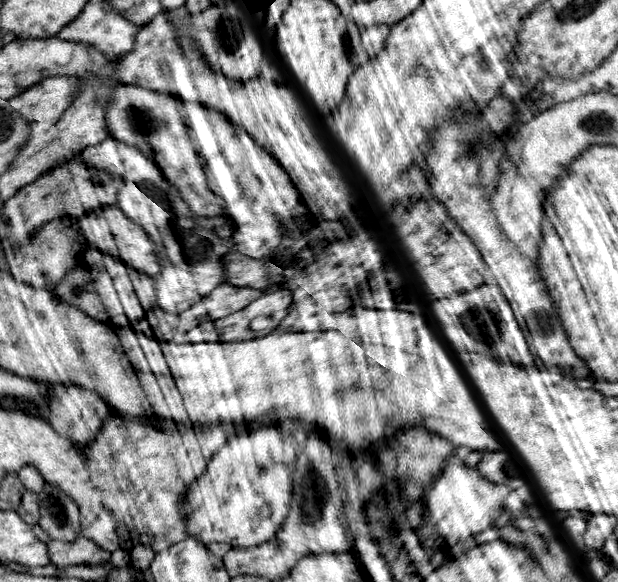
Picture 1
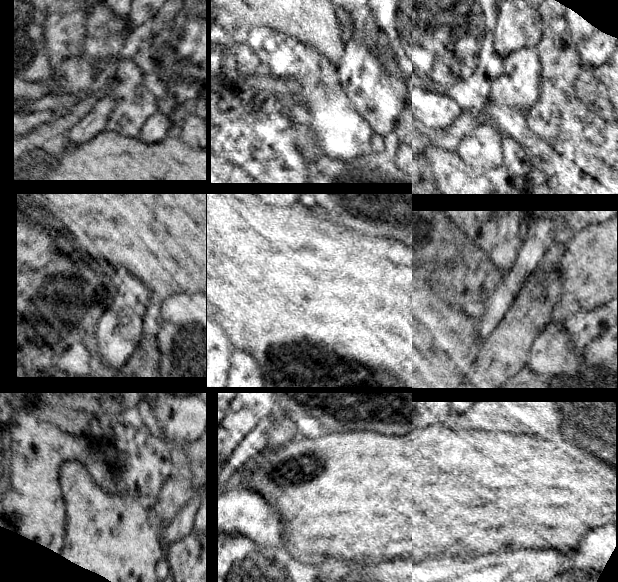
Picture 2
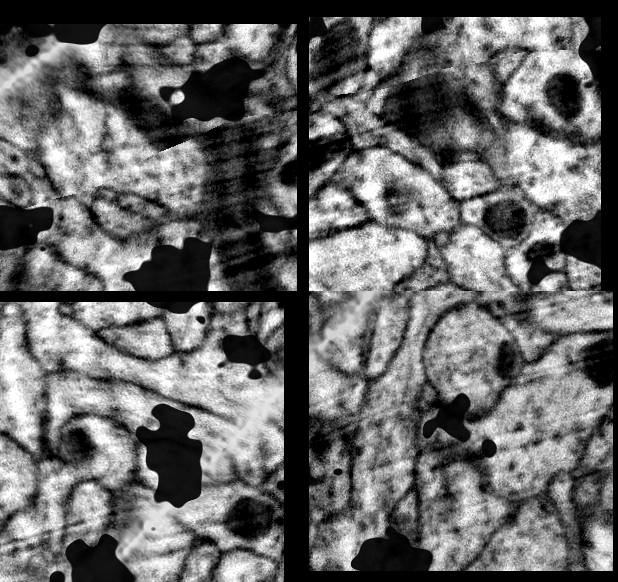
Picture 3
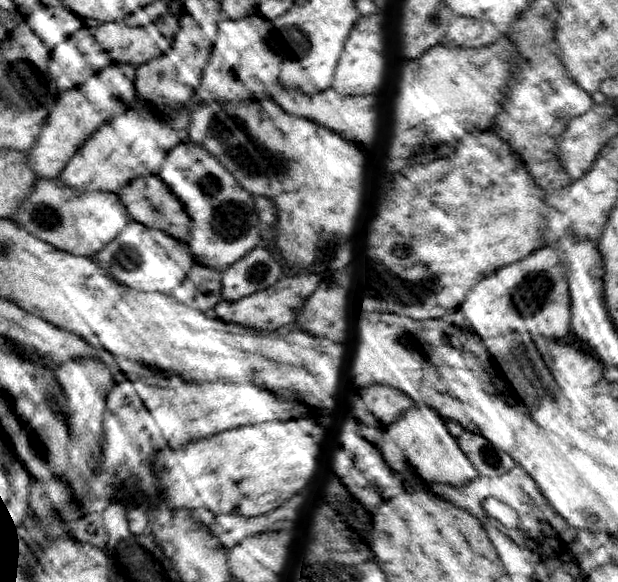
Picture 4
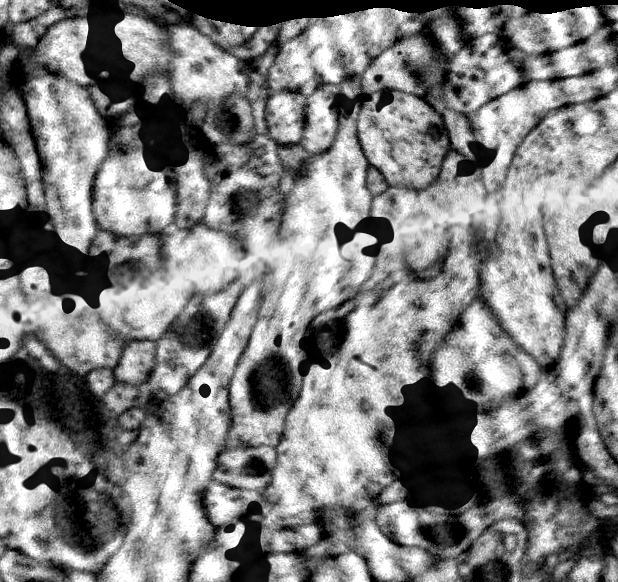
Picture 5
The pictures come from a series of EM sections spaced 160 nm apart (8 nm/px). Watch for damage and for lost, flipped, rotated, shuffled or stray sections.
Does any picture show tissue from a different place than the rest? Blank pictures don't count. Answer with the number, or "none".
2

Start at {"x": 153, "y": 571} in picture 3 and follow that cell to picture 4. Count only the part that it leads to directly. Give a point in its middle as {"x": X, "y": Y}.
{"x": 145, "y": 259}

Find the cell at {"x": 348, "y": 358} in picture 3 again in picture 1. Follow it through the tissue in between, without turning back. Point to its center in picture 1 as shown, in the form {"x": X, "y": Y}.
{"x": 237, "y": 39}

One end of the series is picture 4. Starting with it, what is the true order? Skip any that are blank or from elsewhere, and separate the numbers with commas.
4, 1, 3, 5

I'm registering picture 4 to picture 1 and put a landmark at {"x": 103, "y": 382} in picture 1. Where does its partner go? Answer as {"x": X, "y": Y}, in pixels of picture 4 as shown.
{"x": 142, "y": 343}

